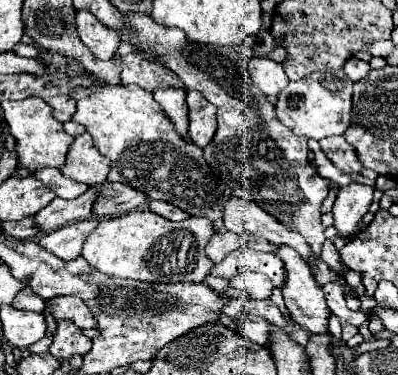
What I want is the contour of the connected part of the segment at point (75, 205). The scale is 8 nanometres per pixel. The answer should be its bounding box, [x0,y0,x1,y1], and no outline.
[33,187,95,231]

